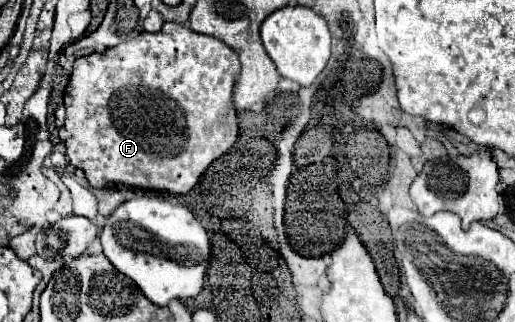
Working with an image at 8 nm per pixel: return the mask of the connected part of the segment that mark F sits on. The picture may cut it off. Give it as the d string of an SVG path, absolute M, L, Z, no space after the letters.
M166 22L160 32L140 32L128 42L122 42L118 46L106 48L104 52L96 52L90 56L82 56L74 62L74 70L70 74L70 82L64 92L64 106L66 106L66 132L70 138L66 140L66 156L72 166L84 170L88 182L92 188L106 188L108 184L126 184L134 188L144 188L144 190L164 190L172 194L188 194L196 184L202 172L220 156L224 156L238 138L238 118L236 118L236 108L232 104L232 92L234 84L240 76L240 60L238 54L226 46L222 40L214 36L204 36L194 32L192 28L184 24L174 24Z

